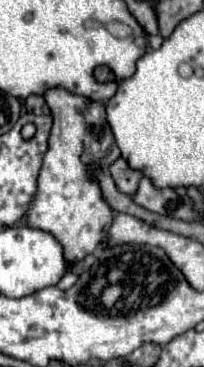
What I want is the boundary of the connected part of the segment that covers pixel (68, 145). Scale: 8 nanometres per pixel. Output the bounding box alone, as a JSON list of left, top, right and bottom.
[25,86,121,264]

